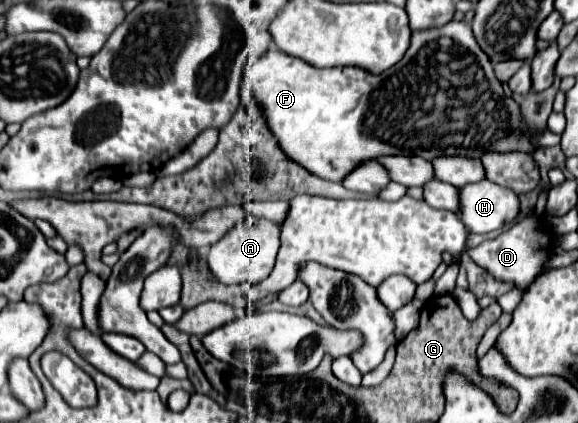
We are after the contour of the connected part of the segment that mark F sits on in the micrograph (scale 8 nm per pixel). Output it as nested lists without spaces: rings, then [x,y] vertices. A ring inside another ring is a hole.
[[[451,21],[441,29],[413,31],[413,41],[405,57],[381,75],[371,75],[363,69],[313,69],[313,65],[289,57],[271,45],[257,63],[245,67],[241,99],[255,99],[265,109],[267,123],[287,157],[305,165],[317,177],[337,183],[361,163],[385,155],[417,155],[433,161],[441,155],[479,159],[487,151],[523,151],[529,155],[535,151],[523,133],[525,115],[521,105],[505,93],[489,57],[485,57],[465,21]],[[423,115],[429,119],[423,121]]]

